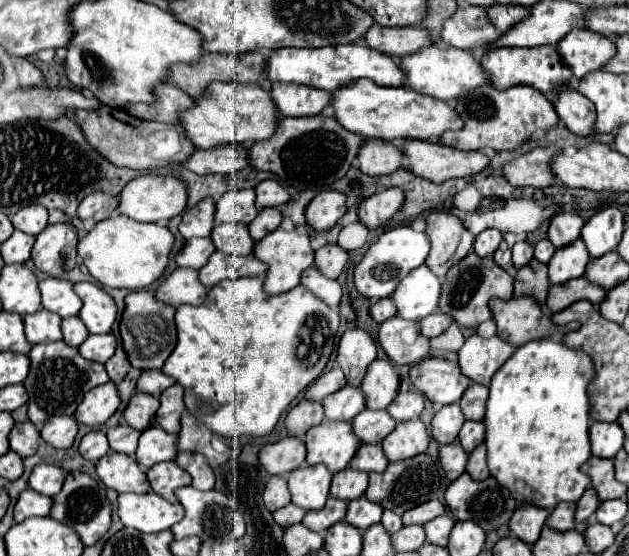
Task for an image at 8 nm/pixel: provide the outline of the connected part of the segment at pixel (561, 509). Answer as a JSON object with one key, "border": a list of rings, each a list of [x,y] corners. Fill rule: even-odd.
{"border":[[[559,503],[547,519],[547,525],[557,531],[575,529],[575,503]]]}

